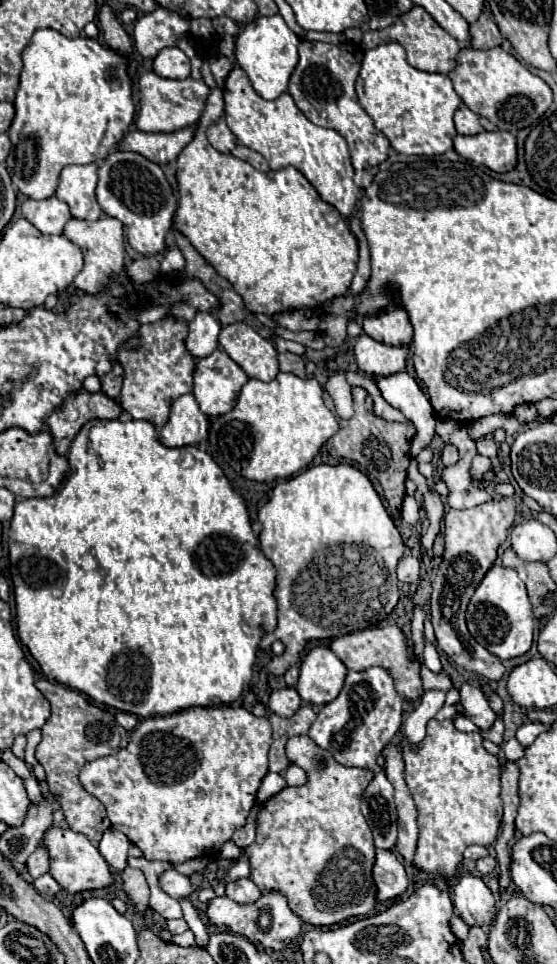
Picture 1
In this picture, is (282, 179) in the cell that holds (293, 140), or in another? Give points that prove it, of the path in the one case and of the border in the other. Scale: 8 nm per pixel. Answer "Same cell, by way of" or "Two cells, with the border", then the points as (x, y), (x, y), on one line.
Two cells, with the border (270, 170), (277, 171), (287, 166), (293, 166), (293, 168), (299, 170), (309, 180), (313, 188), (319, 193), (319, 196), (327, 204), (331, 205)

